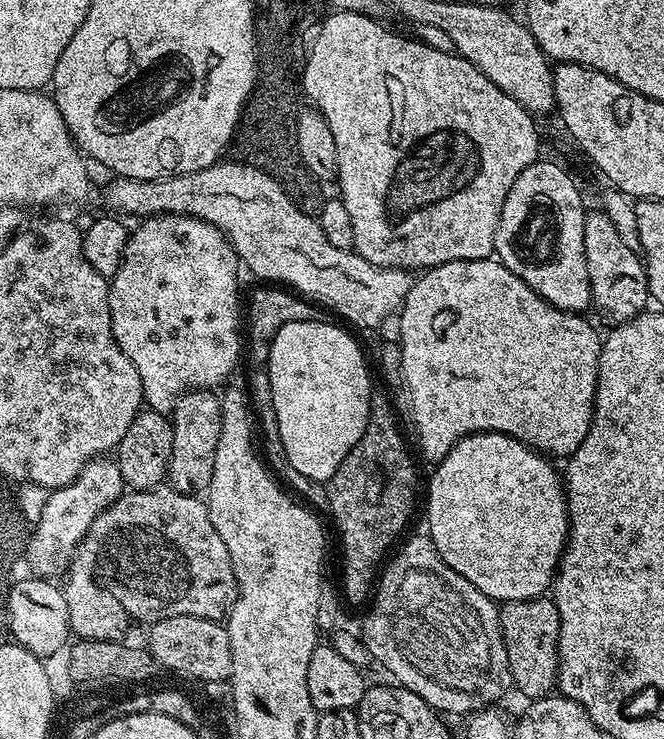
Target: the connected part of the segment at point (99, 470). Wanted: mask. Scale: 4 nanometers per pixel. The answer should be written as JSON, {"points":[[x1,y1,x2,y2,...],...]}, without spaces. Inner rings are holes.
{"points":[[107,455,90,461,74,482,49,491,48,501,41,506,36,528,34,524,26,545,26,561,36,571,33,573,40,578,63,577,72,565,76,547,82,542,86,530,90,530,94,518,98,518,98,514,102,514,102,510,109,508,125,491,122,470,115,459]]}

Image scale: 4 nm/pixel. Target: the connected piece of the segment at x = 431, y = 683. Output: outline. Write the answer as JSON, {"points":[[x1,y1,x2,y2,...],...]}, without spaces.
{"points":[[421,534,413,540,406,540,399,545,400,553,396,557,393,555,383,565,371,601,372,609,364,620,362,639,371,659,376,664,380,663,399,687,418,694,441,714,475,714,491,709,495,705,492,703,502,699,508,688,510,692,513,687,508,648,504,644,504,635,500,633,500,608,497,601,466,582,462,574,450,570,427,535]]}

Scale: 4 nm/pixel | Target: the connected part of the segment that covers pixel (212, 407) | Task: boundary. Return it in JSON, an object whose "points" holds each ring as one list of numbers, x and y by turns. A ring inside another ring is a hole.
{"points":[[189,390,176,401,170,413,174,430,174,450,168,463,167,483,178,492,200,494,214,478,214,450,218,450,218,434,222,434,220,397,212,390]]}

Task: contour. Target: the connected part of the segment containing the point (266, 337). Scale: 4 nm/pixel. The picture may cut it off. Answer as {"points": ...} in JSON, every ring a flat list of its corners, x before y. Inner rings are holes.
{"points":[[256,286,252,297,246,300,246,360,248,356,248,384,246,395,251,407,274,408,274,394,270,390,268,381,268,351,272,345,274,334,286,326,286,322,294,319,322,320,326,312,323,307,309,302,305,297,292,290,285,290,280,286]]}

